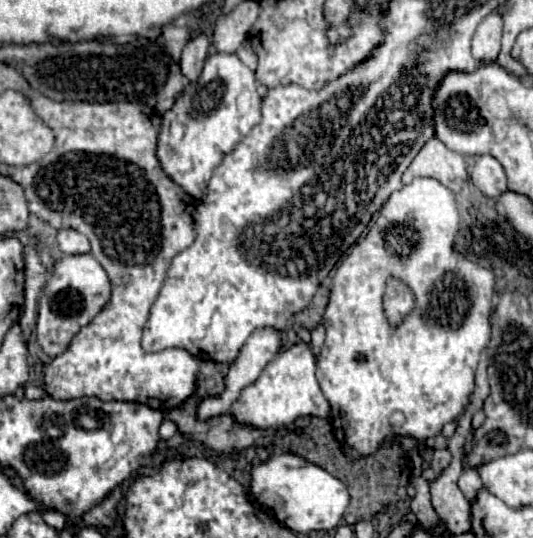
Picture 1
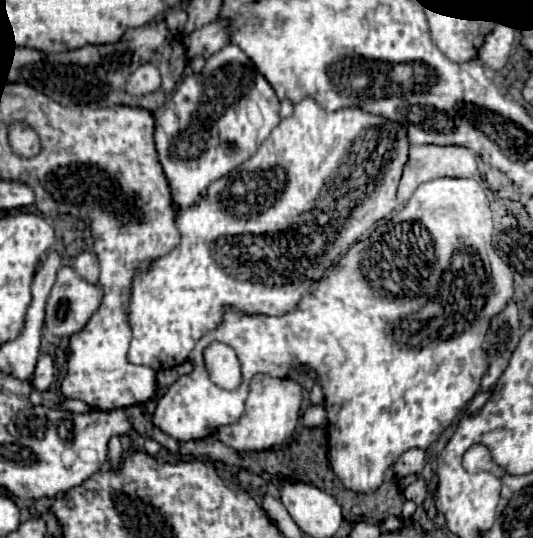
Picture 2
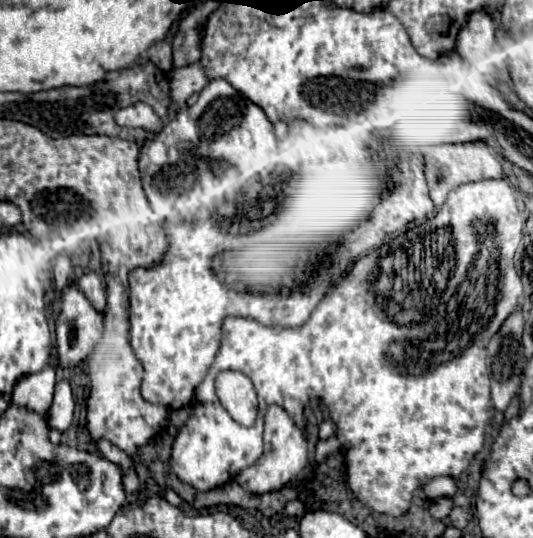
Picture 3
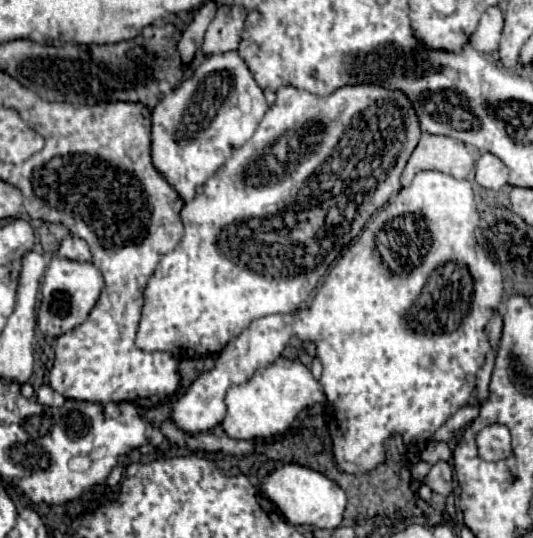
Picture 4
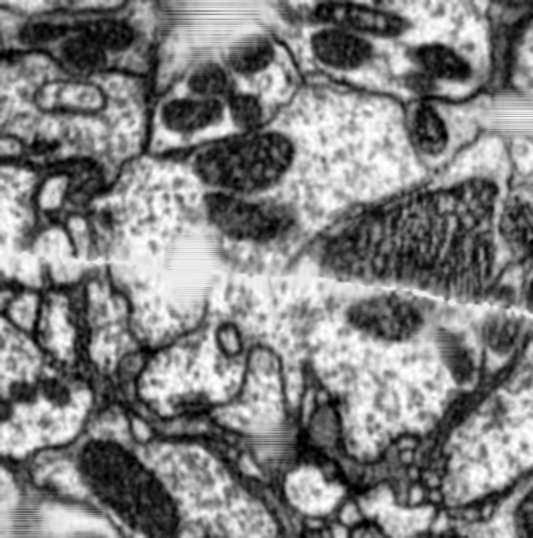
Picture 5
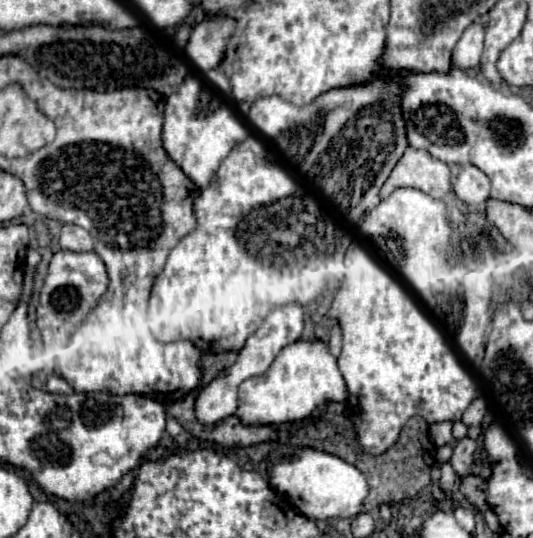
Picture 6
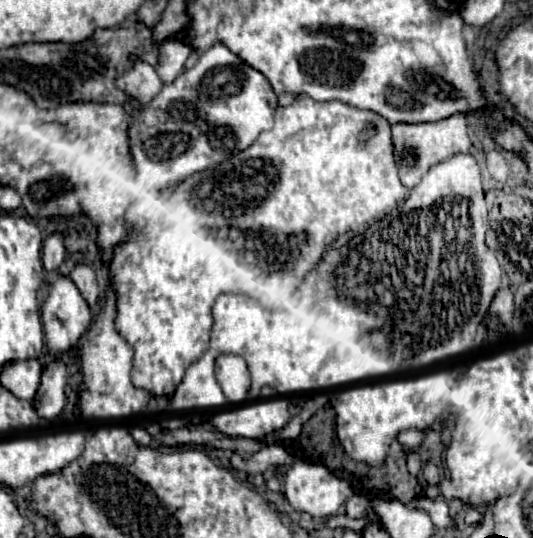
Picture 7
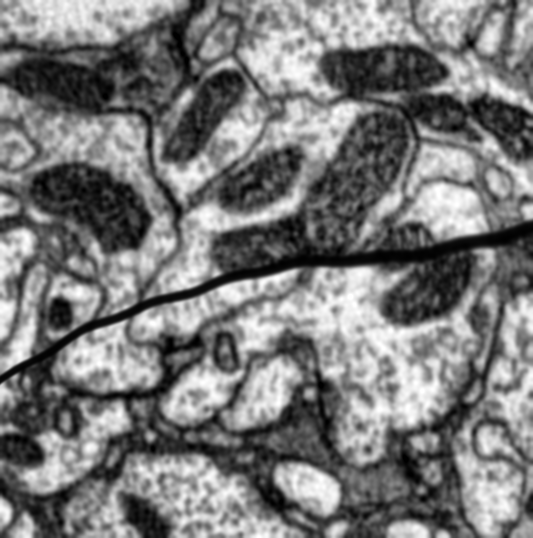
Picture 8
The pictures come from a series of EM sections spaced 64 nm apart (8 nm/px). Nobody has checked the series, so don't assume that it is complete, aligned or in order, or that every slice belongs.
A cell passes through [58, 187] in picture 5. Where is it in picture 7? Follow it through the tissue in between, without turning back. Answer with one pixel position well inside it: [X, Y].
[54, 249]

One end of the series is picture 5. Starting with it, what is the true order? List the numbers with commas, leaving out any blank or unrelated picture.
5, 7, 3, 2, 8, 4, 6, 1

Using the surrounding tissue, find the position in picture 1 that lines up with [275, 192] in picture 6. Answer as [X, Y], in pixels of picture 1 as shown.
[263, 207]

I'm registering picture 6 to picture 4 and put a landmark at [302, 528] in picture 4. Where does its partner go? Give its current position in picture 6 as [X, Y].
[319, 518]

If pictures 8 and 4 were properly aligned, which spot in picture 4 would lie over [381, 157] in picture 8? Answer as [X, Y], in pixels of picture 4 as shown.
[378, 148]

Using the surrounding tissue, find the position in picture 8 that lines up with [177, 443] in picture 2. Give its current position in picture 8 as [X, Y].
[174, 434]

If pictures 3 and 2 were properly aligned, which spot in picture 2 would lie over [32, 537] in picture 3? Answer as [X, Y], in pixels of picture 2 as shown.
[10, 489]

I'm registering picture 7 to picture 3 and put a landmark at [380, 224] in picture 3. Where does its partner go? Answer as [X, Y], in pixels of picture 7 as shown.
[354, 217]

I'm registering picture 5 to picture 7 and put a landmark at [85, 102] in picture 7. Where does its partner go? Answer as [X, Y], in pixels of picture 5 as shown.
[119, 69]

